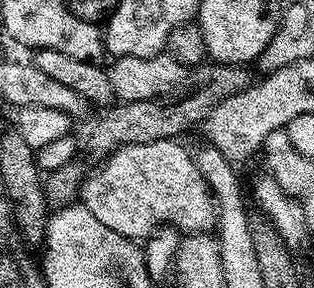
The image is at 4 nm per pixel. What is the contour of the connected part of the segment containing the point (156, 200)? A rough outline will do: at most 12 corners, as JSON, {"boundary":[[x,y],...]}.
{"boundary":[[175,139],[106,156],[81,202],[146,241],[216,226],[215,197]]}

